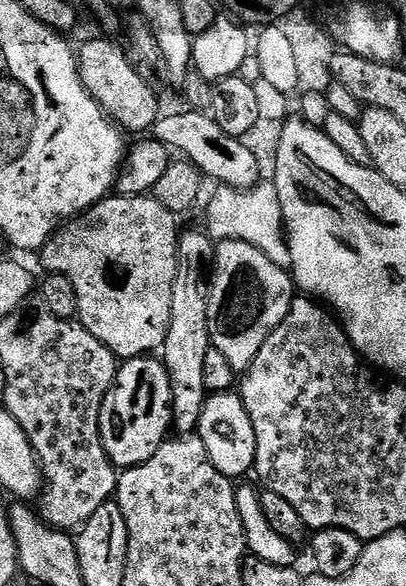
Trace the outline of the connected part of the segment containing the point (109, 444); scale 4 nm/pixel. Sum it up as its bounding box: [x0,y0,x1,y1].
[98,355,171,470]

